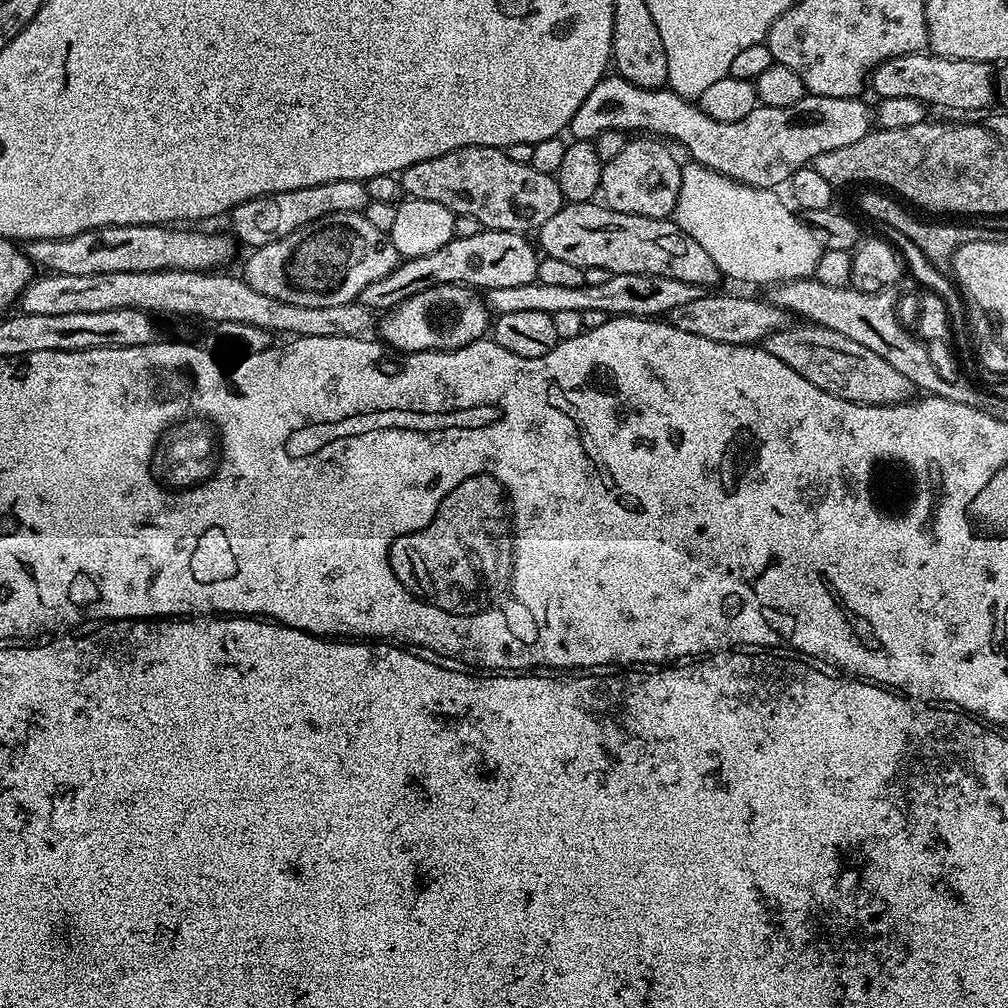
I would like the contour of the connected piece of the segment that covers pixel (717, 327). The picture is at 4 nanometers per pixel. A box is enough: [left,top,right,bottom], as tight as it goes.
[670,295,790,345]

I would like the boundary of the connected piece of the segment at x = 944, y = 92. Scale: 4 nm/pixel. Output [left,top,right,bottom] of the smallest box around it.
[870,52,997,112]

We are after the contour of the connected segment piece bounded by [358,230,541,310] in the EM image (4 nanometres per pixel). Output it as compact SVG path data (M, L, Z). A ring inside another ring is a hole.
M491 230L473 234L470 238L453 236L450 242L446 242L446 246L442 246L442 250L434 250L434 254L422 254L422 258L401 259L400 265L390 274L386 274L386 278L378 278L378 282L370 282L370 286L362 290L358 298L359 303L373 310L379 310L379 308L391 310L407 296L413 296L415 292L421 292L423 288L433 288L435 284L465 284L467 288L487 290L498 286L526 286L537 283L536 275L541 257L533 241L531 244L528 240L531 239L519 232L493 232Z

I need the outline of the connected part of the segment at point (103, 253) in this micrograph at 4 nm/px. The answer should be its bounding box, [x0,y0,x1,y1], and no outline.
[26,224,238,274]

